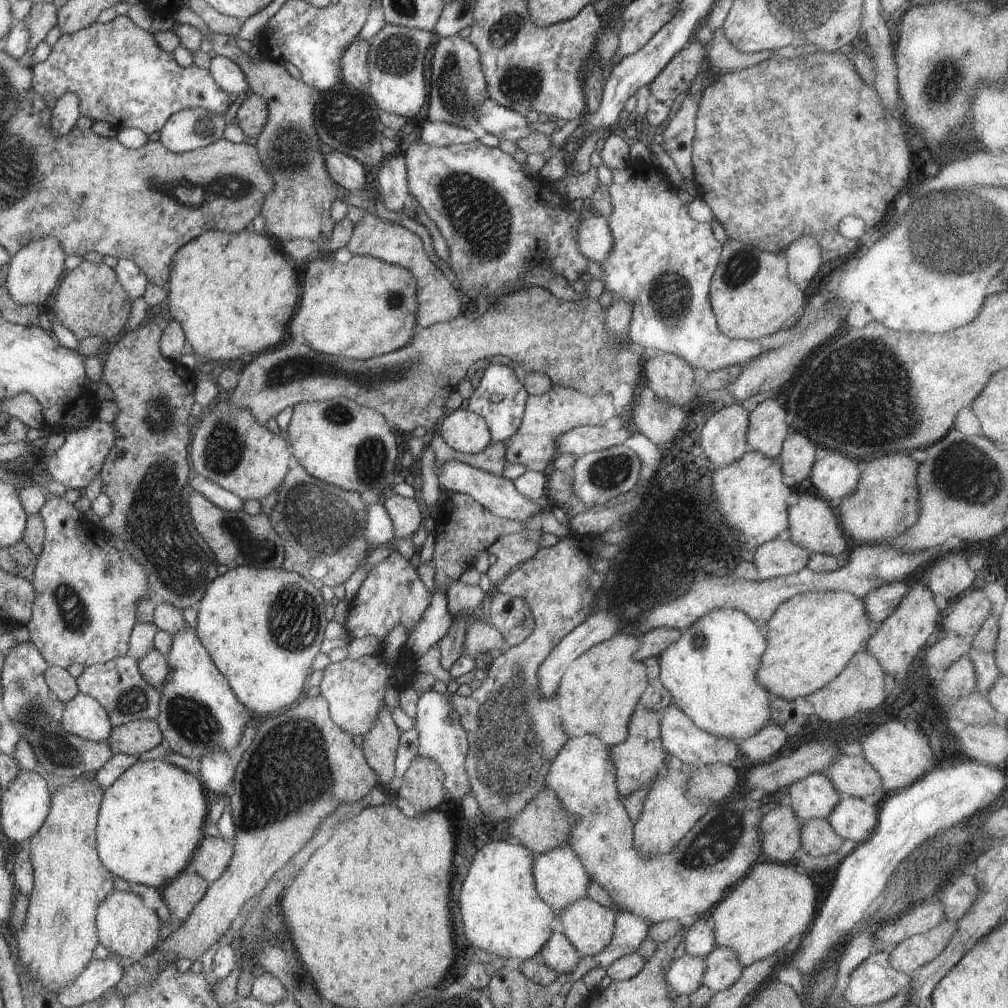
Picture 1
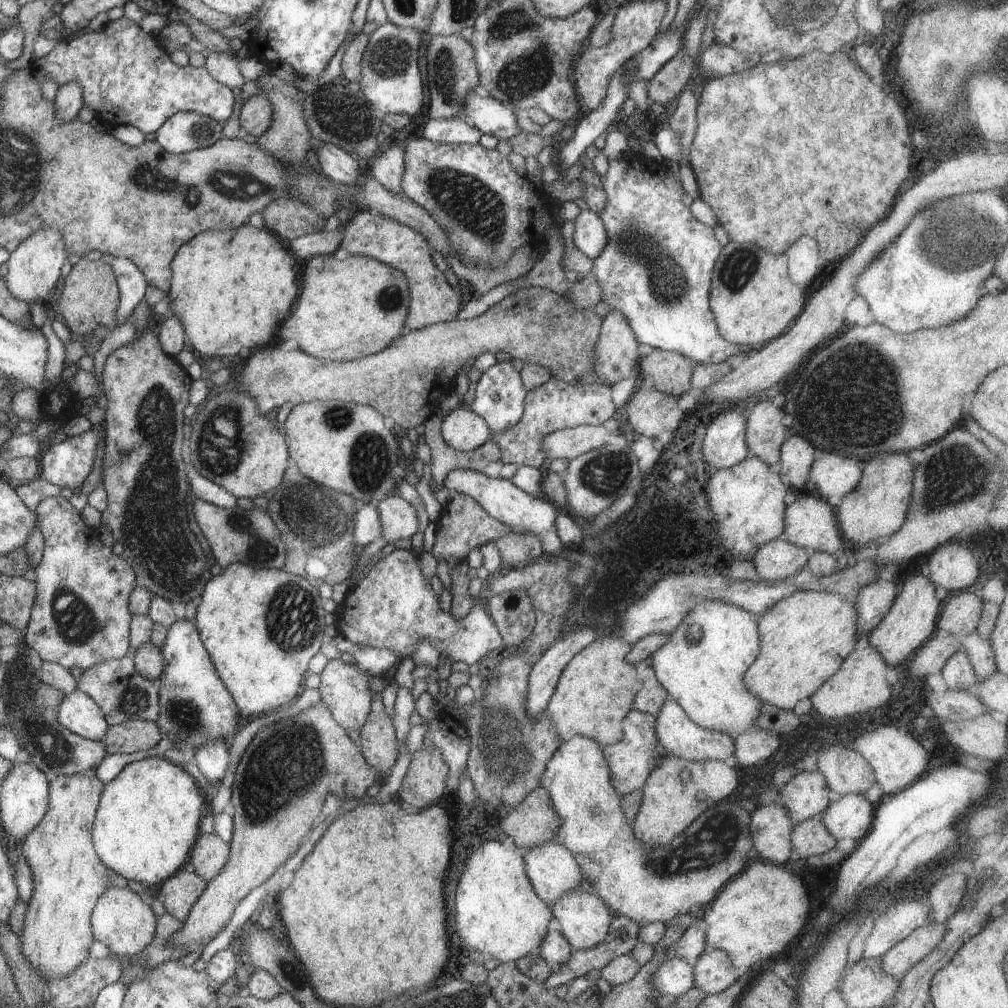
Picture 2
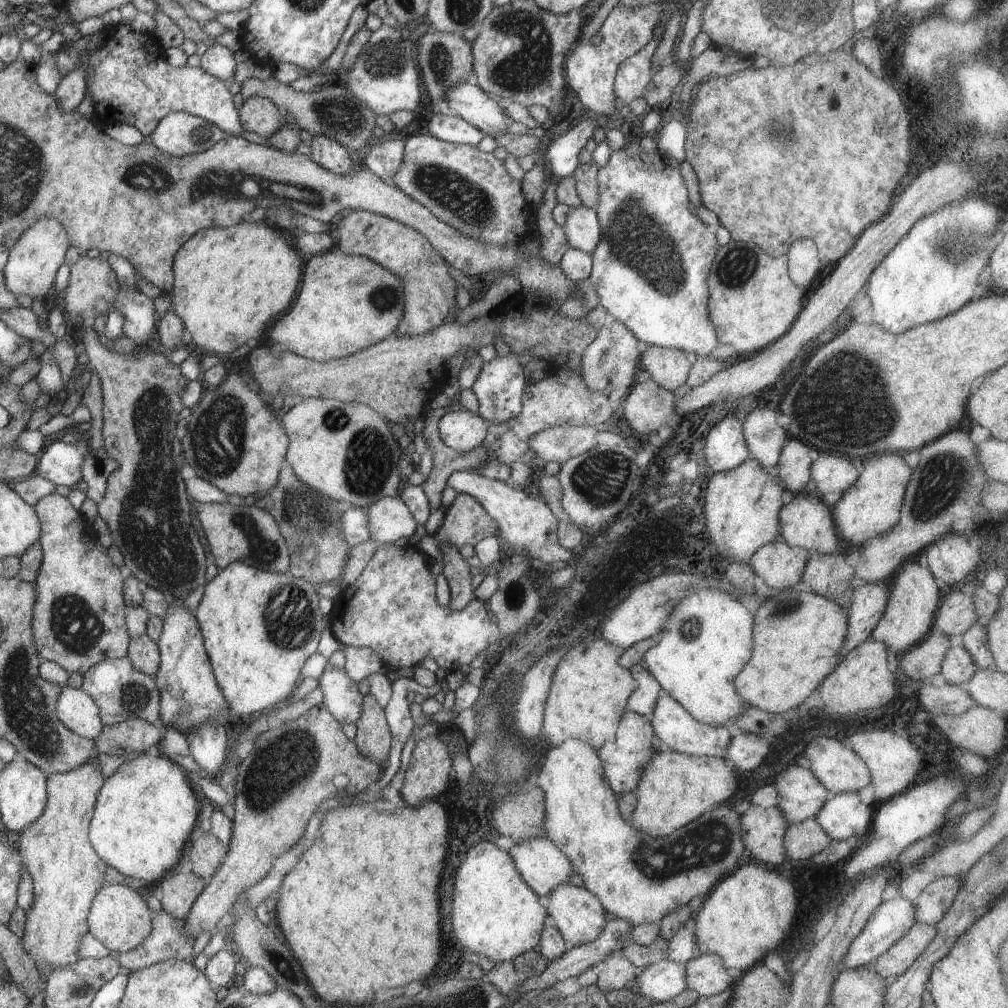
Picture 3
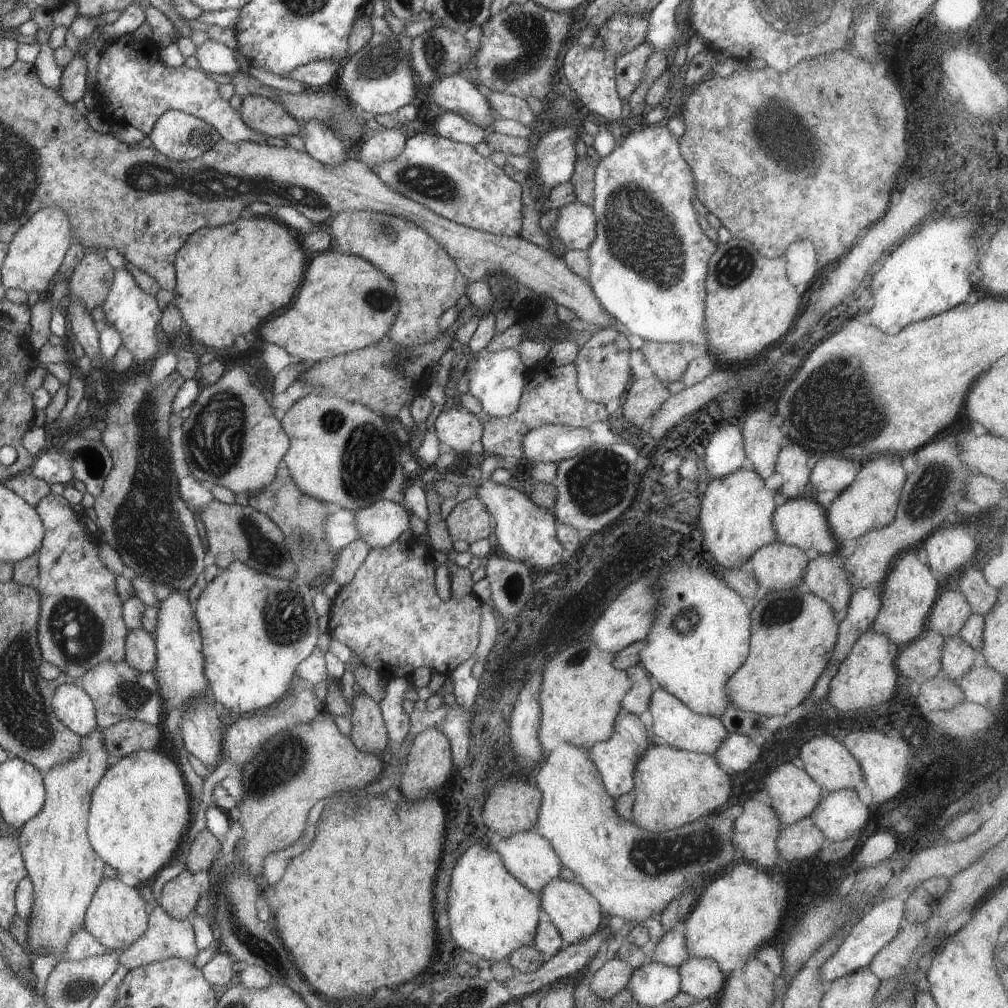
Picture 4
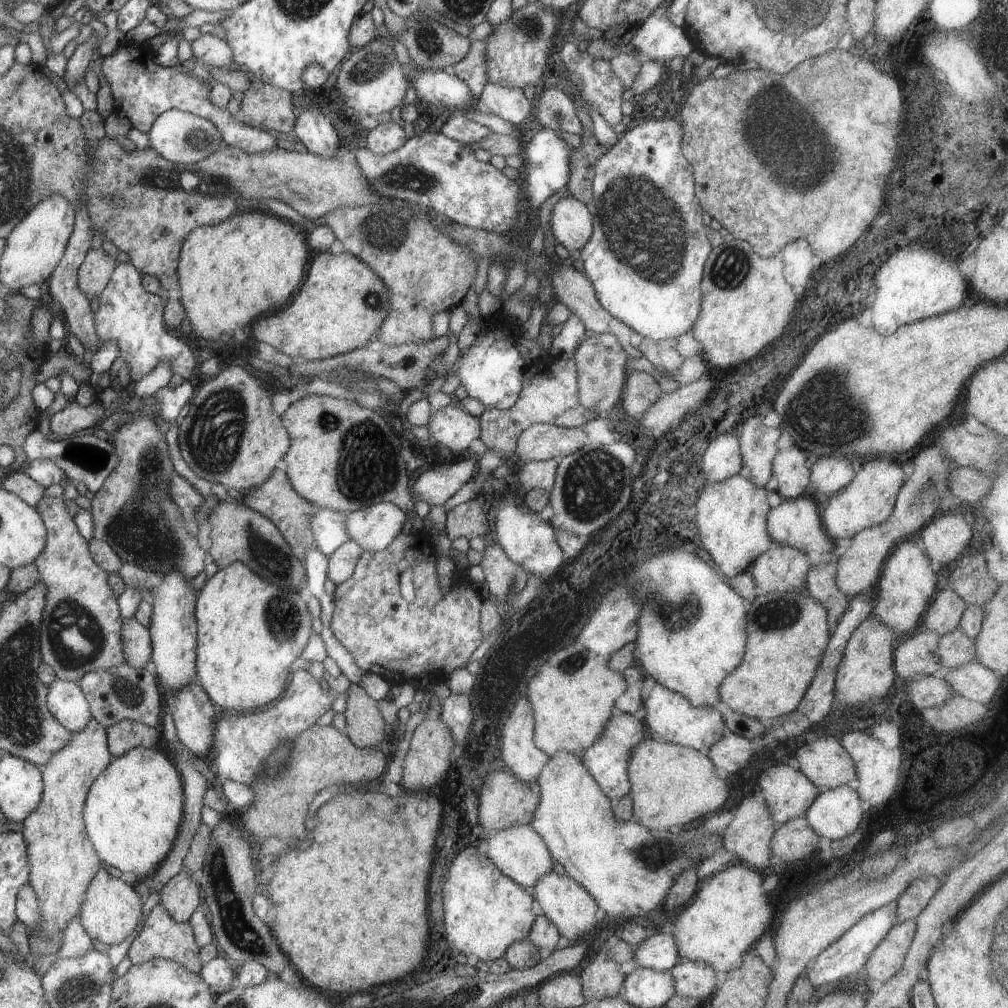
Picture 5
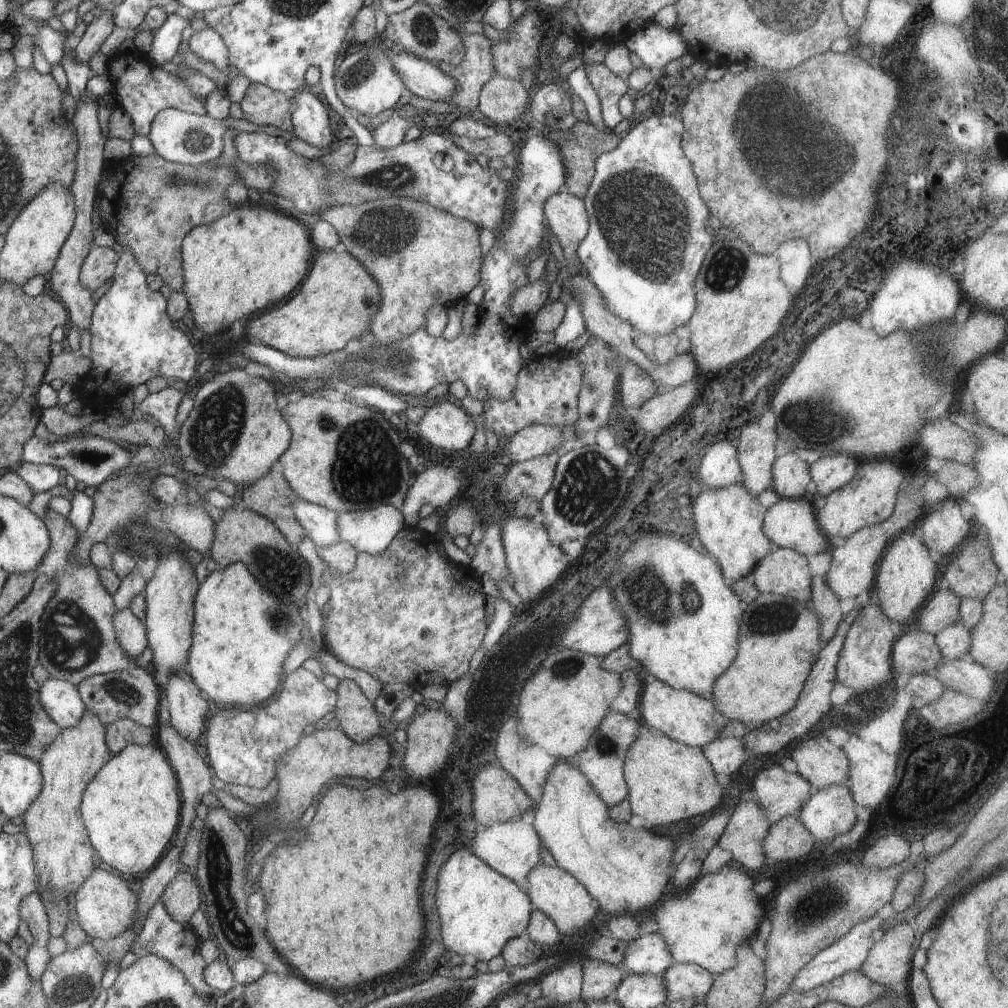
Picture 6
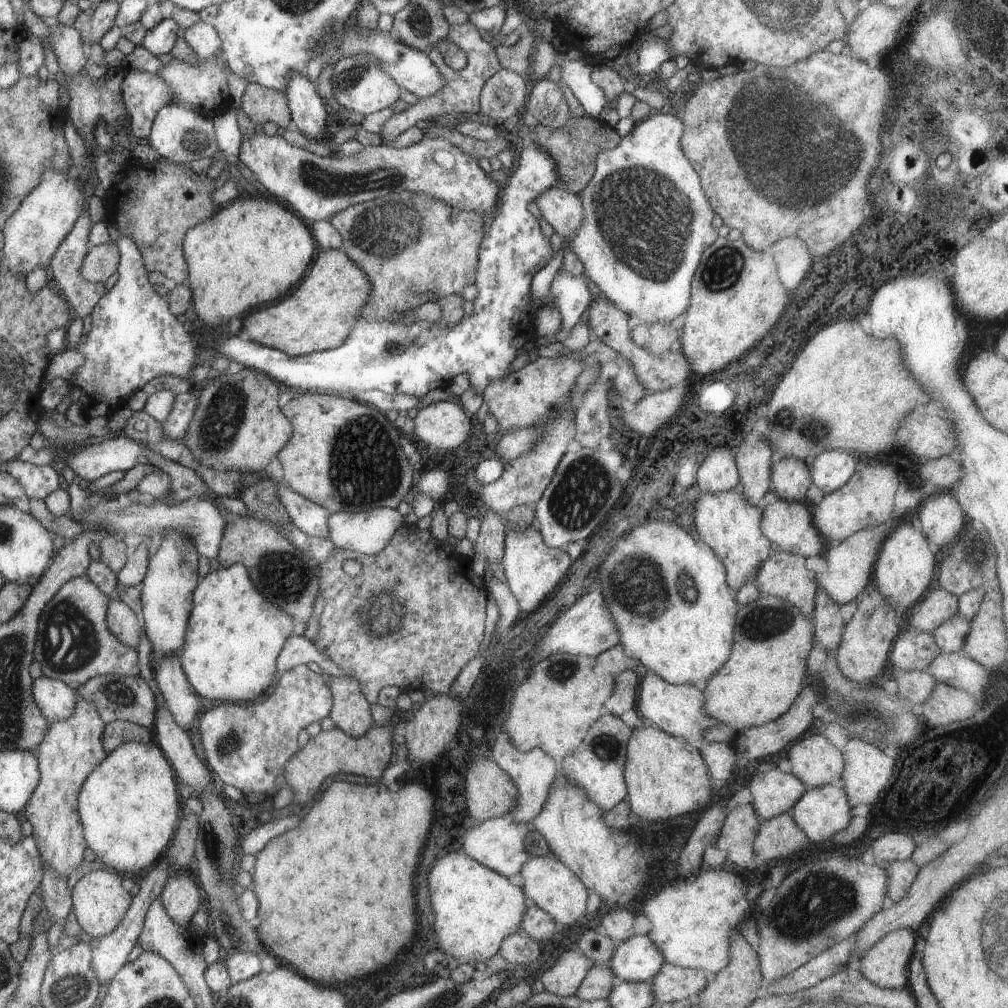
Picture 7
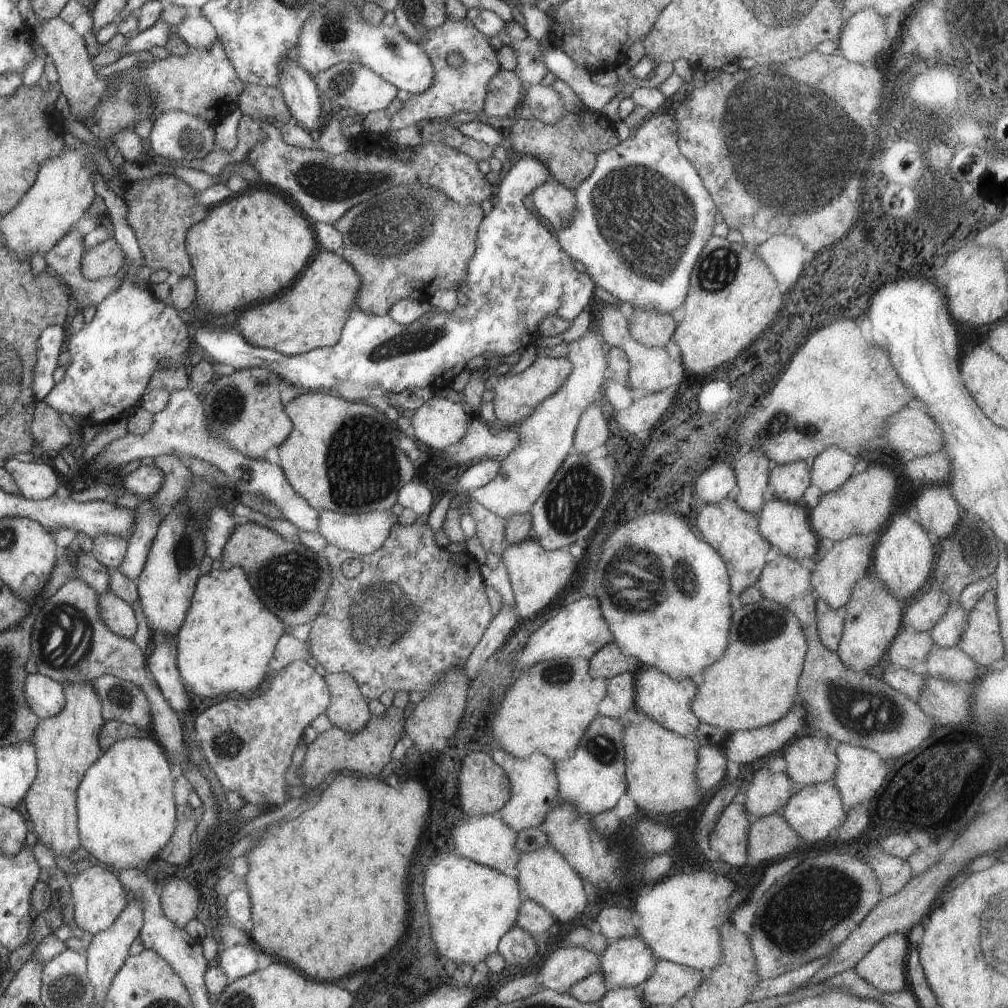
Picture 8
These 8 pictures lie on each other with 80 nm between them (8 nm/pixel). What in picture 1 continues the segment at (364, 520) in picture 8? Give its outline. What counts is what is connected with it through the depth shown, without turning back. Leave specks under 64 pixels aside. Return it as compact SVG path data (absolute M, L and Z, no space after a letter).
M394 495L385 500L384 508L392 520L392 530L397 539L412 537L425 519L425 509L420 499Z

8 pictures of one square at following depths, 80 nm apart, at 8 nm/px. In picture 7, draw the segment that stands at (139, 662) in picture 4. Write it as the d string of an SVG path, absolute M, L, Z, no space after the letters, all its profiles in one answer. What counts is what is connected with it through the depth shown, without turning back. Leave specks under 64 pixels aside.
M123 601L110 602L107 620L111 632L126 646L137 649L144 632L144 622L130 606Z

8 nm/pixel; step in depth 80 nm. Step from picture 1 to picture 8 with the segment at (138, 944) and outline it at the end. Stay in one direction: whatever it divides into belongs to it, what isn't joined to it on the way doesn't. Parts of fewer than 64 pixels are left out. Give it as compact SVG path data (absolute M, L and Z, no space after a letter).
M91 866L81 872L70 883L71 903L74 905L74 920L78 927L92 935L111 928L112 924L119 919L120 912L128 908L128 900L122 888L122 882L116 882L116 874L102 866Z

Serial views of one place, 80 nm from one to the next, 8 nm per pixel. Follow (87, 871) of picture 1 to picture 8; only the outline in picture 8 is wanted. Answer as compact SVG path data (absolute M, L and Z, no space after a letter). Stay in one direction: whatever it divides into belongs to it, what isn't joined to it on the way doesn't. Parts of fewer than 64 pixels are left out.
M62 682L64 687L64 708L60 714L52 718L42 720L34 736L30 741L34 743L35 749L39 754L39 777L31 785L26 799L22 805L28 814L28 820L34 824L34 836L42 844L50 846L54 856L64 856L69 858L74 850L81 846L78 828L78 791L80 784L83 783L83 777L86 775L88 768L104 755L104 751L99 745L99 733L106 723L103 720L102 708L103 701L96 694L96 688L92 688L91 682Z

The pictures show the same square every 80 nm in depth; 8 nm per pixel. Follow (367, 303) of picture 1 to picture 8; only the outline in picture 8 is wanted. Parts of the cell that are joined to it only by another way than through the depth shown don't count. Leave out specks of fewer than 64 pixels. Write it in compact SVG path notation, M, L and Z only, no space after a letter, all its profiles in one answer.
M322 249L301 273L299 279L277 300L270 300L238 312L236 330L256 347L276 350L287 356L304 355L312 350L339 344L350 310L360 292L360 276L339 253Z

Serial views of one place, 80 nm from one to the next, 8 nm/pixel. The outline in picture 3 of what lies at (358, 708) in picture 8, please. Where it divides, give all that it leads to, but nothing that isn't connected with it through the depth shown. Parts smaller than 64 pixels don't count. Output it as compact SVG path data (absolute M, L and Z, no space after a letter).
M371 693L363 699L362 717L356 722L357 736L354 739L360 753L384 767L391 750L391 733L382 706Z

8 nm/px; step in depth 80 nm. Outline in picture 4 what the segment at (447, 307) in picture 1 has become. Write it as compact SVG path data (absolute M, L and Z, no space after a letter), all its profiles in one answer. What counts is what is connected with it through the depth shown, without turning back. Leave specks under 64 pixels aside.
M342 211L330 222L330 233L336 239L340 251L346 255L362 257L379 268L395 284L396 296L400 303L399 313L394 319L386 340L403 347L421 346L433 341L442 332L440 315L451 306L457 304L460 296L465 294L467 278L456 268L454 259L422 228L407 220L379 213L376 211Z

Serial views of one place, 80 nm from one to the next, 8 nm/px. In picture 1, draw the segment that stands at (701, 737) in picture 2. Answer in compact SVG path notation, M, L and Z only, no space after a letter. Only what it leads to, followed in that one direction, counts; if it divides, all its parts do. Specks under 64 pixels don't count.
M671 703L660 712L660 738L662 746L668 757L675 757L684 764L706 766L706 764L730 765L732 760L738 758L737 742L720 736L713 736L697 728L690 718L677 705Z

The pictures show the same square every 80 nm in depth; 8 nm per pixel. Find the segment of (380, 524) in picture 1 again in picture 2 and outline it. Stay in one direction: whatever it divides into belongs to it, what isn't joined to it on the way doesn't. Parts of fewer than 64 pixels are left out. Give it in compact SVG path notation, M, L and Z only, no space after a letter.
M356 502L356 514L354 514L354 542L360 548L370 544L376 538L382 537L380 526L380 514L376 505Z

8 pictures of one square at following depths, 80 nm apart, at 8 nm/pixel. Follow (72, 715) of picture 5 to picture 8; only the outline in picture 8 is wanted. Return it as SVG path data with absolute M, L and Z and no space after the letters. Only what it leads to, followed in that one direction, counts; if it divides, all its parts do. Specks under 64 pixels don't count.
M27 674L24 680L26 704L41 720L52 718L64 708L64 687L42 674Z

